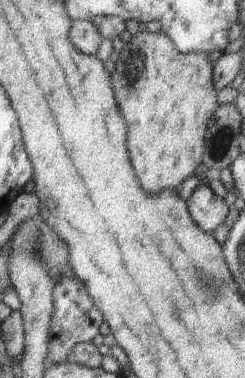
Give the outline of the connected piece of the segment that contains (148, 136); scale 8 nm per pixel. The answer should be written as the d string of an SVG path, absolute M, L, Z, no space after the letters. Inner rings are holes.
M146 30L133 35L132 40L124 45L119 56L111 84L119 112L127 122L127 134L129 134L127 146L139 184L143 186L143 190L147 190L147 194L173 190L179 184L183 184L185 178L193 176L201 164L208 122L219 105L218 90L213 84L213 64L203 52L181 52L161 30L158 32Z

